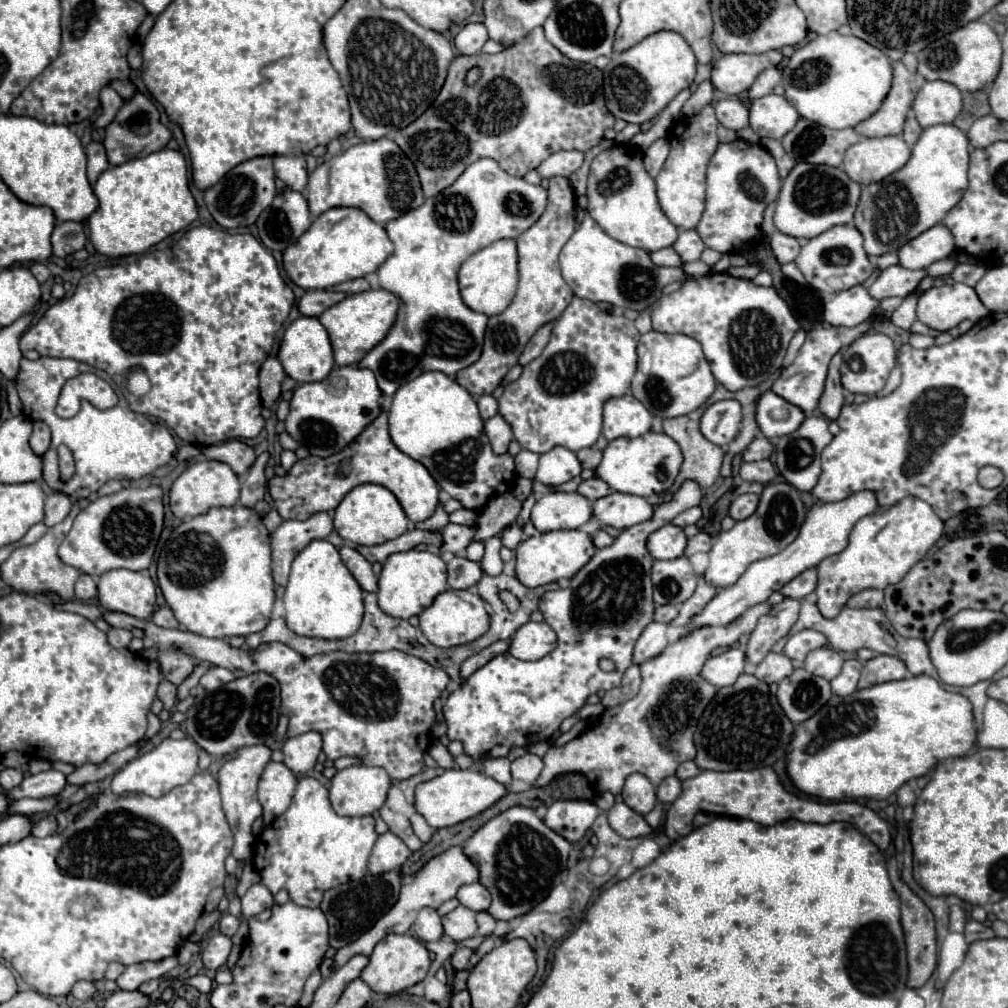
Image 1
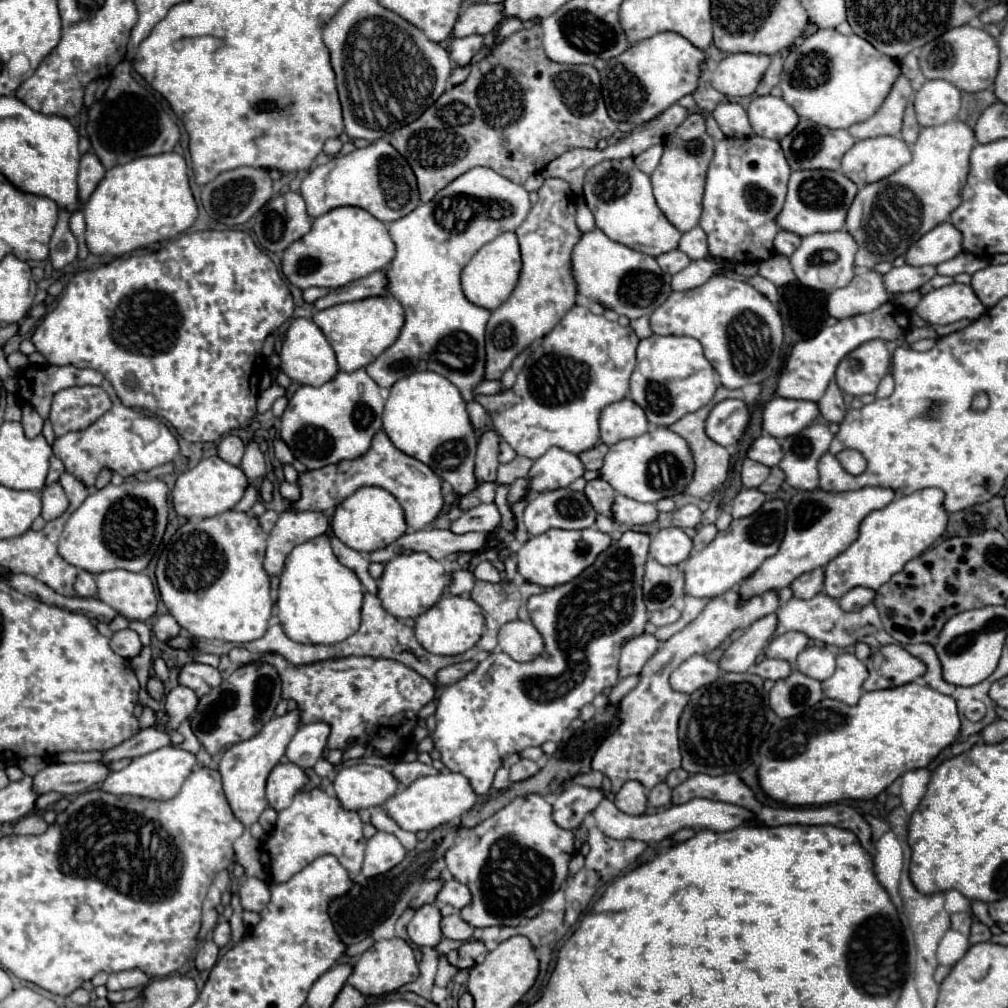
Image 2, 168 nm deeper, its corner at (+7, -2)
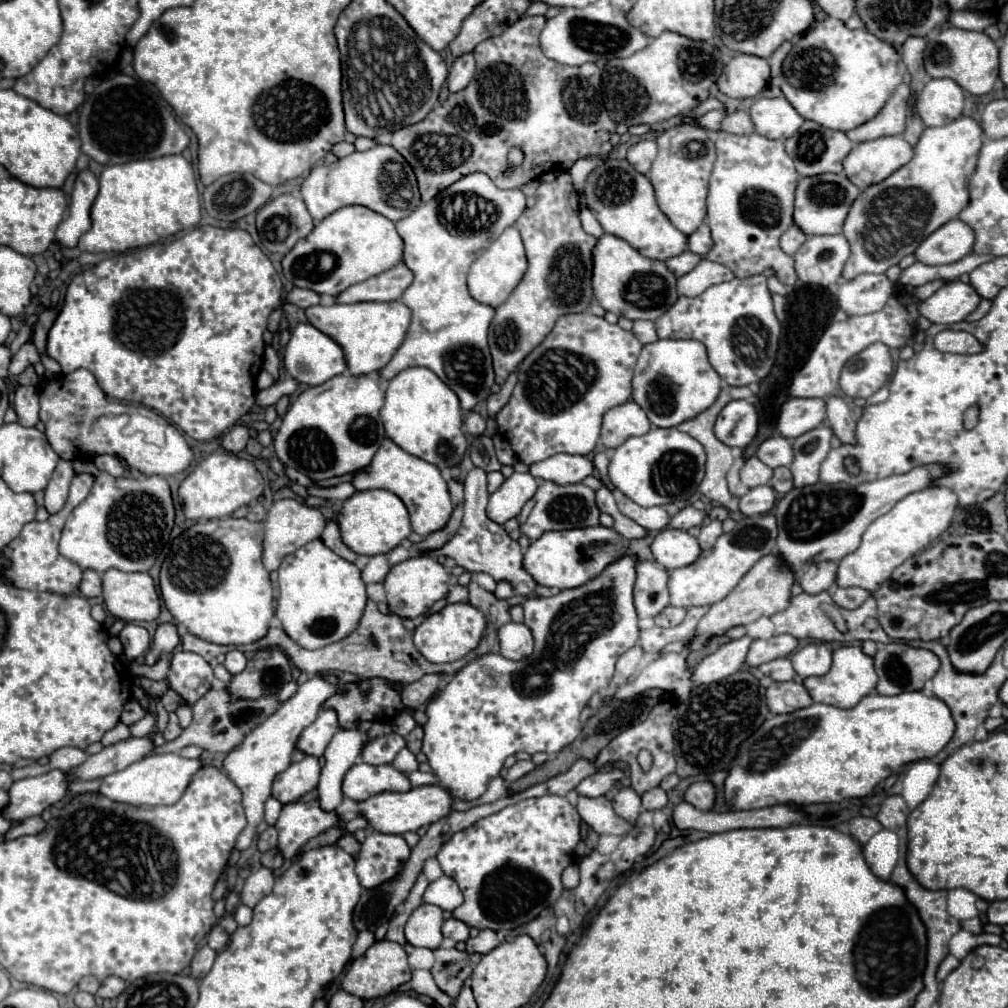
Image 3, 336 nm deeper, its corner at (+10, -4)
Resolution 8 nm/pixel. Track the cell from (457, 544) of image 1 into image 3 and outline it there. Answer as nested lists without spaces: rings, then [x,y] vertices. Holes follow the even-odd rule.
[[[514,473],[498,487],[496,493],[490,495],[490,501],[486,507],[488,517],[494,523],[504,525],[508,519],[516,517],[522,511],[524,503],[534,497],[536,489],[538,489],[538,483],[530,473]]]

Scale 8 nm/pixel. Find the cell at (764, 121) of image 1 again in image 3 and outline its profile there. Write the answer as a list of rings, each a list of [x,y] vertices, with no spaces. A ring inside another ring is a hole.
[[[784,97],[756,99],[750,107],[750,117],[756,127],[756,133],[768,139],[788,139],[804,123],[804,119]]]

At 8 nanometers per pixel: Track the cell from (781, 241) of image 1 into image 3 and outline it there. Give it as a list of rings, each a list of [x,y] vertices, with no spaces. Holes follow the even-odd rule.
[[[792,225],[792,227],[780,237],[780,247],[782,247],[784,253],[794,255],[794,251],[798,251],[798,247],[800,247],[804,241],[806,241],[806,235],[804,235],[796,225]]]

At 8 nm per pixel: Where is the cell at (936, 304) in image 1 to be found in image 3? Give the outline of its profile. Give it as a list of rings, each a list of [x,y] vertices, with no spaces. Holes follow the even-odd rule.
[[[952,281],[940,287],[932,297],[918,305],[920,315],[924,315],[930,323],[952,325],[962,321],[968,313],[972,313],[980,303],[980,295],[962,281]]]

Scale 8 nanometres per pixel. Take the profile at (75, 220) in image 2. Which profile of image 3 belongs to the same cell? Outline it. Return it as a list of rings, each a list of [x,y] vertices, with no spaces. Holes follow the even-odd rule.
[[[76,171],[68,217],[56,229],[56,241],[64,247],[76,247],[82,233],[90,229],[90,207],[98,195],[98,177],[90,171]]]

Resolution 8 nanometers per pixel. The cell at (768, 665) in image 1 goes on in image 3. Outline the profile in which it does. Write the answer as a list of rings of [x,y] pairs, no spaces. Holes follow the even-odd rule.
[[[788,657],[768,661],[768,663],[760,665],[758,669],[764,675],[768,675],[772,681],[790,681],[790,679],[794,679],[794,669],[792,669],[792,663],[790,663]]]

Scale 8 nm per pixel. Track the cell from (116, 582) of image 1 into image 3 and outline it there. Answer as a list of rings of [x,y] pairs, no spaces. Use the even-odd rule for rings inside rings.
[[[108,569],[102,575],[102,589],[106,609],[116,619],[154,621],[160,615],[160,599],[148,573]]]

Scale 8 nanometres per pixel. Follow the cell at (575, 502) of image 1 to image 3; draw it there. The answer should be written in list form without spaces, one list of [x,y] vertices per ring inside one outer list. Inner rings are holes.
[[[544,481],[536,495],[534,495],[534,507],[526,519],[526,523],[520,525],[522,535],[526,535],[530,541],[538,539],[544,531],[552,529],[576,529],[576,527],[592,527],[598,525],[598,505],[594,499],[594,491],[582,483],[572,485],[556,485],[550,481]]]

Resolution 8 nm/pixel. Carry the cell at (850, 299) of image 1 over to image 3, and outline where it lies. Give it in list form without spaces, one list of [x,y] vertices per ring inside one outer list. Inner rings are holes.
[[[864,273],[840,285],[838,307],[846,315],[868,315],[880,311],[890,295],[894,295],[894,283],[886,275]]]

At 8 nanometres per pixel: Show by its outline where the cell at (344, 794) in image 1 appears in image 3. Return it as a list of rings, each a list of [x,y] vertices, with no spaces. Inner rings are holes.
[[[358,763],[354,765],[342,781],[342,793],[354,801],[366,801],[368,797],[382,793],[382,791],[408,791],[410,781],[408,777],[394,769],[392,765],[368,765]]]

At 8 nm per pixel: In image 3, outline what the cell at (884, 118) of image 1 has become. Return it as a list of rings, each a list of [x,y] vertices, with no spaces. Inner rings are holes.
[[[900,83],[894,95],[886,101],[882,111],[870,119],[868,123],[848,131],[848,139],[852,143],[864,143],[872,141],[884,135],[900,135],[904,131],[904,121],[906,121],[906,111],[908,111],[908,97],[910,97],[910,87],[906,83]]]

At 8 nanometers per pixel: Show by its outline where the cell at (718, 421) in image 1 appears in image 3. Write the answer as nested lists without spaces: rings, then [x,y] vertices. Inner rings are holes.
[[[730,401],[718,415],[714,425],[716,437],[728,447],[744,449],[758,431],[756,407],[748,401]]]

